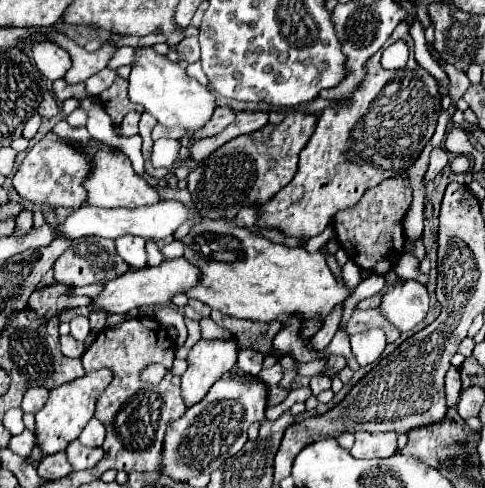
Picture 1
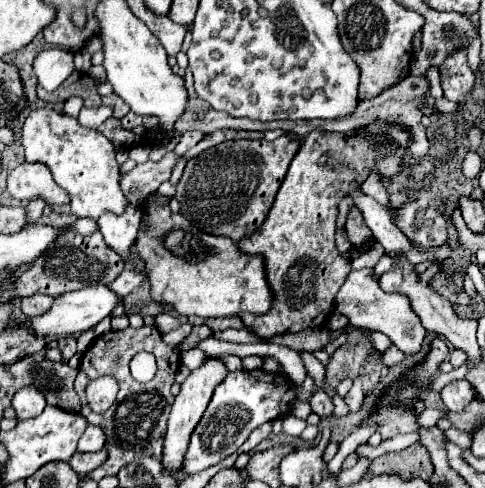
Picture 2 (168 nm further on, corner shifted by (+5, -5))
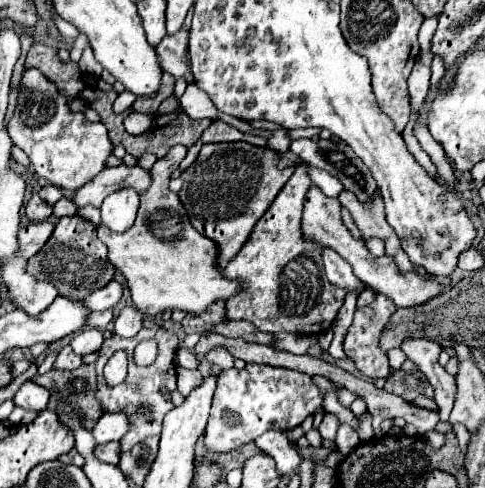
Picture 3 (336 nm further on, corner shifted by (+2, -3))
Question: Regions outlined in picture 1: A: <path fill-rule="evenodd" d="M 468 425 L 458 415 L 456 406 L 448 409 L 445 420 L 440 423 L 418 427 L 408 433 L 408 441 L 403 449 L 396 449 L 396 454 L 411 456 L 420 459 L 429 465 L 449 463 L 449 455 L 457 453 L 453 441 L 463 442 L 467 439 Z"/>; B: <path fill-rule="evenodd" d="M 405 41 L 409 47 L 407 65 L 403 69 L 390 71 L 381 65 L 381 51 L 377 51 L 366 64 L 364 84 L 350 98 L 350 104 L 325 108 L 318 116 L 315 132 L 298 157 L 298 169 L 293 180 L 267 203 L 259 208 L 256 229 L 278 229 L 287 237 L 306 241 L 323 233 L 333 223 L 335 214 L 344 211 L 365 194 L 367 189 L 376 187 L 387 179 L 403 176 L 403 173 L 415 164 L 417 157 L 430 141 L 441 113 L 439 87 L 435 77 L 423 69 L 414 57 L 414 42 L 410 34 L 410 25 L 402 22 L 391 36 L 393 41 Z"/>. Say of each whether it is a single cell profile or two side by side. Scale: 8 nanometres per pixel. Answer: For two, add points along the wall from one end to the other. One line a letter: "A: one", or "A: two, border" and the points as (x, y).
A: one
B: one

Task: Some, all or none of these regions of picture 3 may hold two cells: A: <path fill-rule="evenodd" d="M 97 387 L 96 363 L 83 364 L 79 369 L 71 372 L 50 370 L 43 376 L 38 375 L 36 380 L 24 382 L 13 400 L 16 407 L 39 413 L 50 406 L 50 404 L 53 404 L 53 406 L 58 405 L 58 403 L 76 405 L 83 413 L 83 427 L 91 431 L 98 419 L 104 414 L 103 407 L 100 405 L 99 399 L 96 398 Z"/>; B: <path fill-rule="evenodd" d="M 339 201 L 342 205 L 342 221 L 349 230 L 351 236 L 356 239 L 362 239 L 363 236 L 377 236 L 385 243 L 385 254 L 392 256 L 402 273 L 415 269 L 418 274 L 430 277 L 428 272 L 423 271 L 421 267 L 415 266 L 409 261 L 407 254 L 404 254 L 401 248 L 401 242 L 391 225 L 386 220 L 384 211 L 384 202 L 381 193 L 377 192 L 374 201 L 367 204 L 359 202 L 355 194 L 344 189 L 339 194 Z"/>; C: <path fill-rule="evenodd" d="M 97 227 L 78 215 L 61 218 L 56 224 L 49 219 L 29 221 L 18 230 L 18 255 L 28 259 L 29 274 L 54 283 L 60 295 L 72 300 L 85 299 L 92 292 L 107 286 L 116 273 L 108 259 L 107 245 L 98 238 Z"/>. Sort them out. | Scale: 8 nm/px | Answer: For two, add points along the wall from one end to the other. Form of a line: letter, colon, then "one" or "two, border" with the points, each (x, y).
A: two, border (36, 379), (49, 393), (51, 403)
B: two, border (342, 207), (350, 214), (360, 232)
C: two, border (56, 224), (42, 248), (27, 258)

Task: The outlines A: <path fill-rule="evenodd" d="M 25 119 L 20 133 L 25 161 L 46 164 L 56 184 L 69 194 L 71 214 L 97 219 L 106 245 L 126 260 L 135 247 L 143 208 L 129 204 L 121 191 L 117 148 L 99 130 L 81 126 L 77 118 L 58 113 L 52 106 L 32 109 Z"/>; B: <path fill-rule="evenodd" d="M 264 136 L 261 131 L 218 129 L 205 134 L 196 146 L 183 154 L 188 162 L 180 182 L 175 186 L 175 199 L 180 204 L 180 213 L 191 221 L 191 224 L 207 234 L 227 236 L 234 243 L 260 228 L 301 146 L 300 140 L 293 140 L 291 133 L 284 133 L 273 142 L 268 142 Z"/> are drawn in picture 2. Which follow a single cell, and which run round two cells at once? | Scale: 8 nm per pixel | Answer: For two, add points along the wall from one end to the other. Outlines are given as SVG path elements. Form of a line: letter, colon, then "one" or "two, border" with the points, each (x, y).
A: two, border (128, 203), (123, 212), (117, 214), (106, 211), (97, 219)
B: two, border (263, 139), (238, 138), (224, 141), (198, 153), (188, 161)

